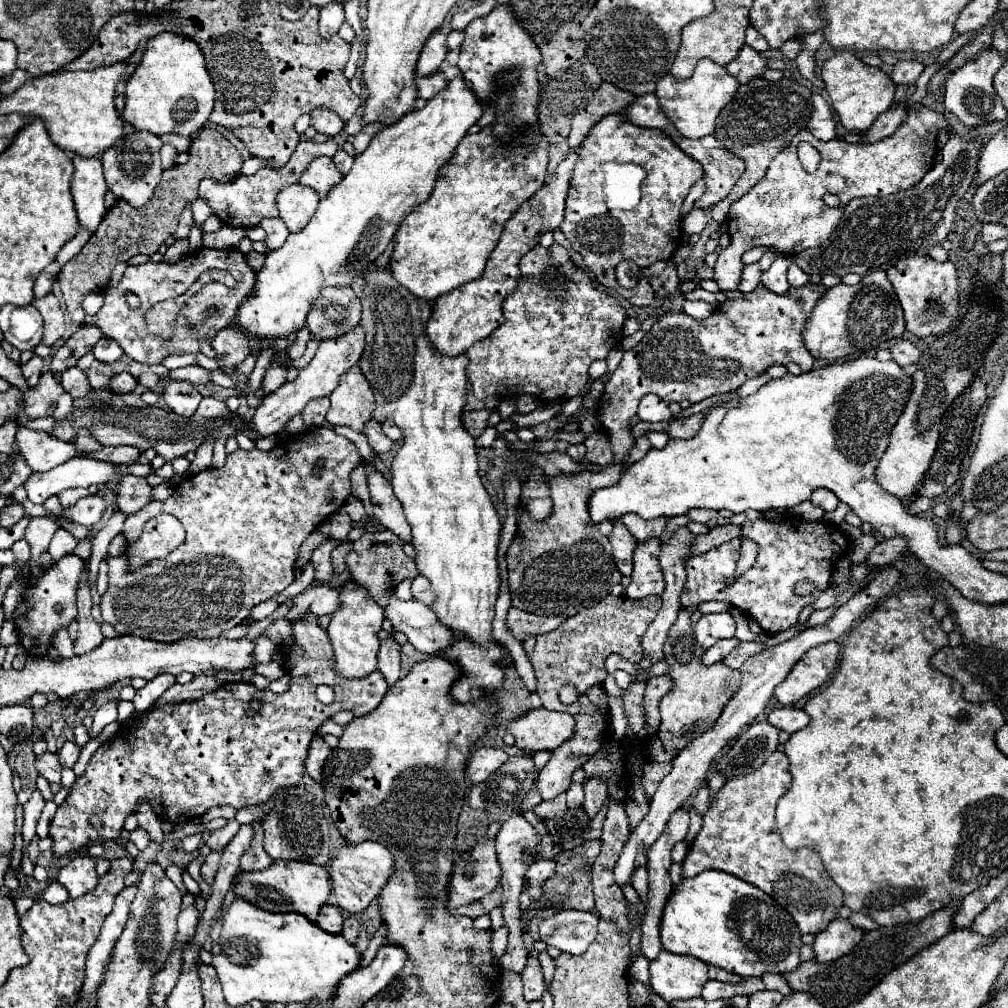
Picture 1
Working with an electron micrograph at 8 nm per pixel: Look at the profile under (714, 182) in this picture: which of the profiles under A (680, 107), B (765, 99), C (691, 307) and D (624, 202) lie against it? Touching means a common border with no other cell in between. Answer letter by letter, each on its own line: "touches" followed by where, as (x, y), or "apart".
A: touches (687, 136)
B: touches (734, 156)
C: apart
D: touches (688, 155)

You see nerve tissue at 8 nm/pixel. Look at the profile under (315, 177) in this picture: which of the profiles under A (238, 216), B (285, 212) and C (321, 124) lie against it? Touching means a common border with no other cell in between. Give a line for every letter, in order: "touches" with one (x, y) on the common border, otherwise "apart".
A: touches (311, 162)
B: touches (312, 188)
C: apart

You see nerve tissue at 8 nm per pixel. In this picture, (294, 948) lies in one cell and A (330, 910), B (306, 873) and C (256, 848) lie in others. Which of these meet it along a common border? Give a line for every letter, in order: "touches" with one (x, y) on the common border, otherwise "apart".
A: touches (326, 930)
B: touches (275, 912)
C: apart

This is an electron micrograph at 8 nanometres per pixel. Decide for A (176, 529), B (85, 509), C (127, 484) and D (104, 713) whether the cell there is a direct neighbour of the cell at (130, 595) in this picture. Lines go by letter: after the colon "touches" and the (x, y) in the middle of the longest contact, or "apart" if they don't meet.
A: touches (142, 531)
B: apart
C: touches (140, 509)
D: apart

